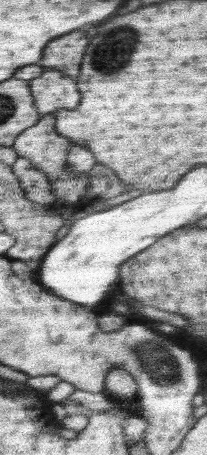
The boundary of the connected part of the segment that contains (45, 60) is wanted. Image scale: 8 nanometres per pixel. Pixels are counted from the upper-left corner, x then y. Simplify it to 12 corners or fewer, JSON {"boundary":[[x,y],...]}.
{"boundary":[[82,30],[46,46],[40,66],[76,78],[86,44]]}

